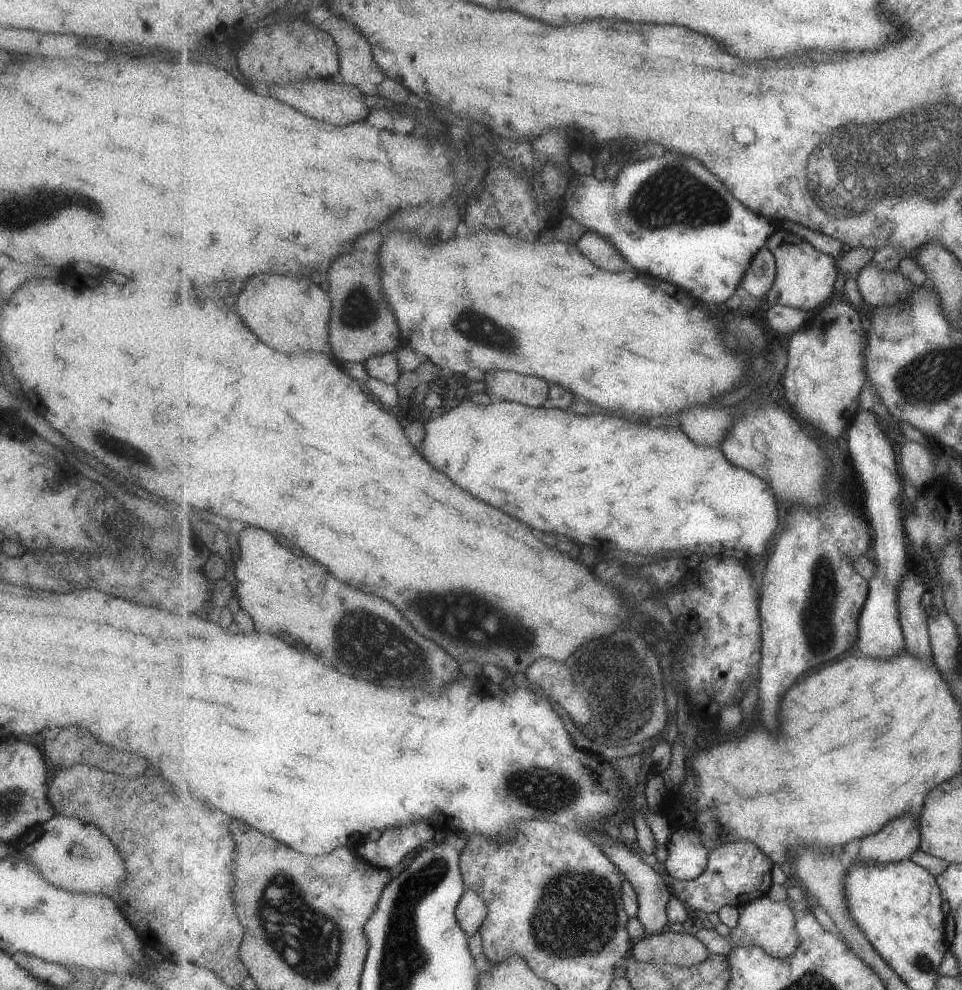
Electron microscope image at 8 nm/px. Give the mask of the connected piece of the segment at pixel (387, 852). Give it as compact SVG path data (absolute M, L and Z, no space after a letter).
M417 822L411 826L391 828L383 832L383 836L377 842L367 840L355 851L361 852L361 858L367 858L371 864L388 870L401 864L407 854L421 850L427 842L436 841L439 836L441 834L435 826L427 822Z

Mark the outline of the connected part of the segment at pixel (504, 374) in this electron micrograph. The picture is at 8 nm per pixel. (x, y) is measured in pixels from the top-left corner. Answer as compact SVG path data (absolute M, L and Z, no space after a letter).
M509 369L485 372L485 392L492 399L515 401L529 407L542 407L550 397L550 383L540 377Z

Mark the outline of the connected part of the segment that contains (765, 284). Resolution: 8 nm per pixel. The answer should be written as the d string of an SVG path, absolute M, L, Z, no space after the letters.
M768 247L759 250L747 270L746 278L740 286L740 291L748 292L753 297L768 295L778 278L778 263L773 252Z

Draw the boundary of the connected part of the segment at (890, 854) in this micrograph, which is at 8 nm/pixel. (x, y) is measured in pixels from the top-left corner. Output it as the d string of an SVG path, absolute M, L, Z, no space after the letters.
M903 814L893 822L889 822L877 834L865 837L861 841L855 864L891 864L909 860L911 855L920 850L922 832L920 822L913 814Z

